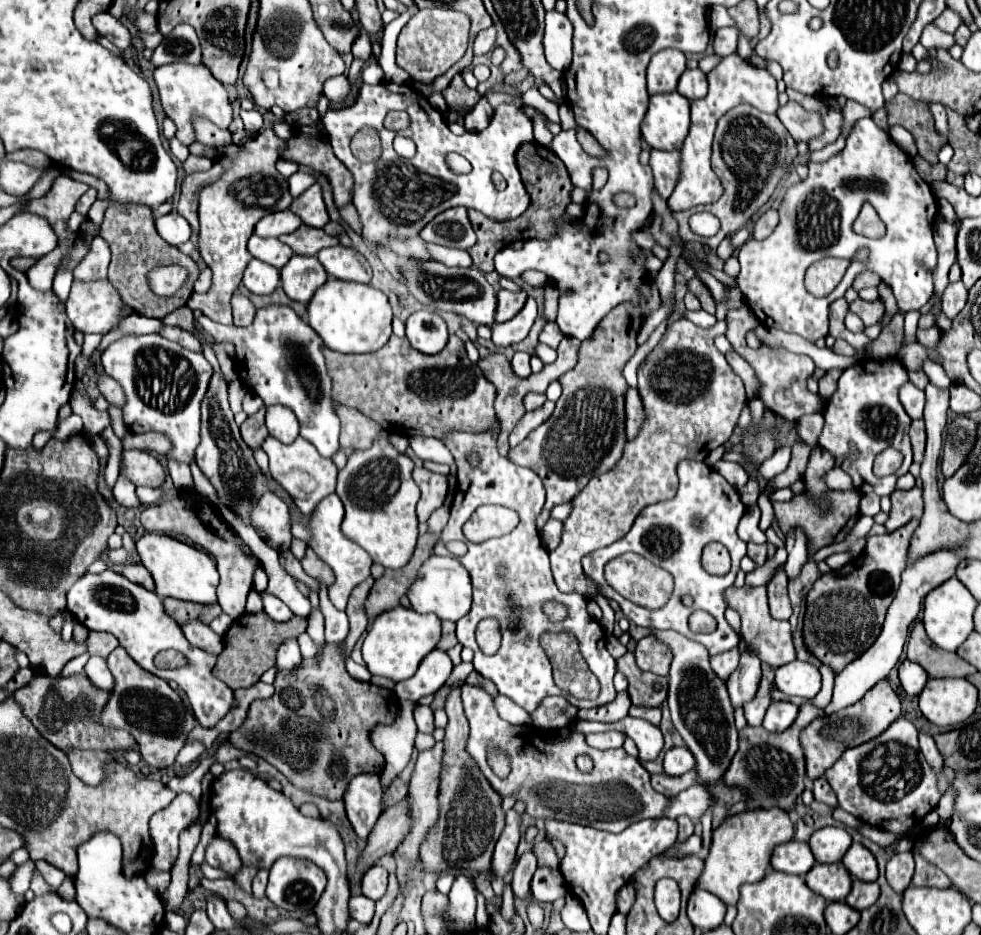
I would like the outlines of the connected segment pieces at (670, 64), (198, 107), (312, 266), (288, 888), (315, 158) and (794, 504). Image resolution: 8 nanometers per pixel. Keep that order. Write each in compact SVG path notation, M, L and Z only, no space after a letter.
M679 50L657 52L647 68L647 90L649 94L663 94L677 90L679 76L685 72L685 54Z
M165 64L165 66L155 68L153 76L155 76L155 84L161 94L163 110L167 114L167 118L171 118L175 122L175 126L177 126L175 138L181 144L189 146L195 142L195 134L193 134L193 118L195 116L203 116L203 118L211 120L213 124L217 124L219 128L227 128L231 124L233 110L231 110L229 94L225 90L225 86L217 78L213 78L213 74L205 66Z
M293 254L291 260L281 268L283 290L291 300L297 302L309 302L315 290L325 284L325 280L327 272L317 258Z
M279 858L269 870L267 898L283 910L311 912L327 886L325 872L309 860Z
M293 126L293 136L287 140L287 148L285 152L281 152L281 158L291 160L295 164L309 166L315 172L325 174L331 182L333 200L337 208L349 202L349 194L353 190L353 176L335 158L333 150L329 148L329 142L323 142L321 136L305 134L299 130L299 126Z
M829 490L829 500L831 500L831 510L827 514L819 514L815 510L813 502L805 494L799 494L791 502L785 502L785 504L773 502L775 518L793 518L793 522L801 522L803 524L803 528L807 532L805 536L809 536L809 556L813 556L823 546L829 546L829 544L835 544L835 542L843 542L845 530L849 532L851 524L859 518L861 494L857 490Z

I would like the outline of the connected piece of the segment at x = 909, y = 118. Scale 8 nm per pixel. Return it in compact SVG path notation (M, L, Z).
M897 94L887 108L889 108L889 124L901 124L905 130L909 130L915 136L919 156L925 158L931 166L935 166L939 162L937 152L947 142L943 136L935 132L929 104L917 102L907 94Z

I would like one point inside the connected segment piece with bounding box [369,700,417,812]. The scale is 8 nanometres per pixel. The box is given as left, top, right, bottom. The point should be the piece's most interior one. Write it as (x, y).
(395, 741)

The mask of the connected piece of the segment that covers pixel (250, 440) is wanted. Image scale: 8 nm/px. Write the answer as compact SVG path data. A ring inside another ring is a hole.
M261 408L257 414L249 416L243 424L241 424L241 436L245 440L245 444L255 452L263 440L269 436L267 426L265 426L265 408Z

